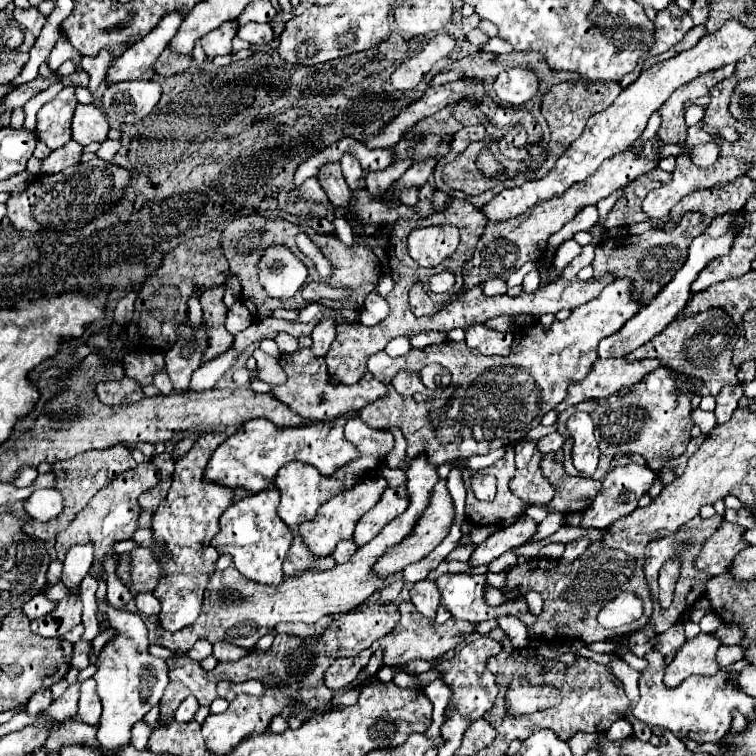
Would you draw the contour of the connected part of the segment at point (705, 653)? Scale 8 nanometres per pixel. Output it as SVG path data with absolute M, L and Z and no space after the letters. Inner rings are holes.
M700 633L698 637L688 639L676 653L674 661L666 667L666 687L678 687L690 675L716 675L716 671L720 669L714 657L718 647L720 641L714 635Z

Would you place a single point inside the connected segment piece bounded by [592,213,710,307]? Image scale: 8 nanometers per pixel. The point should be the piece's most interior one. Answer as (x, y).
(651, 259)

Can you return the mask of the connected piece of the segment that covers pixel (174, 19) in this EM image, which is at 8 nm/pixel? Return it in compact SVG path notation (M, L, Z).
M172 11L172 13L162 15L160 23L146 37L142 37L134 47L130 47L130 51L126 51L120 59L112 63L110 75L106 79L110 83L152 79L150 63L154 63L154 59L158 59L158 55L166 49L166 45L176 35L184 17L186 17L184 11Z

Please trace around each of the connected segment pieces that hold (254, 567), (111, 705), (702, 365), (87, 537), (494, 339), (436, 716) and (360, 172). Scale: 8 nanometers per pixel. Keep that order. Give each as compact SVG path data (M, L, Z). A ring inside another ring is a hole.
M274 487L262 493L244 497L242 501L230 505L220 515L220 531L210 541L210 545L216 547L218 553L232 557L236 569L246 579L254 583L262 583L262 585L282 583L282 577L284 577L282 563L292 543L290 527L278 519L276 509L278 509L278 491L274 491Z
M108 603L98 605L98 619L102 617L102 613L108 613L112 629L116 629L118 635L112 641L108 641L106 647L100 651L98 671L94 675L98 683L98 695L104 707L98 727L98 741L108 751L114 751L114 747L130 743L132 725L140 721L154 705L158 705L168 685L168 667L164 659L148 655L146 625L138 615L116 611Z
M708 309L688 319L674 319L662 333L652 337L646 345L640 345L636 351L626 355L626 361L640 359L658 359L662 367L670 369L674 375L684 375L686 379L702 381L702 387L692 391L692 395L718 395L724 385L738 385L738 369L732 365L732 349L738 341L738 325L724 311Z
M144 461L140 463L136 469L126 471L122 475L118 475L114 481L110 481L102 491L98 491L98 495L94 495L94 499L88 503L86 509L82 509L76 519L68 525L66 531L58 533L56 537L56 553L58 553L58 561L64 563L64 557L68 553L68 549L72 545L86 545L92 543L94 545L94 563L90 567L90 575L94 579L104 579L106 581L106 571L102 567L102 561L108 555L114 555L118 559L118 567L116 567L116 575L118 579L130 587L132 579L130 579L130 553L116 553L114 551L114 543L118 541L128 541L132 539L134 531L138 529L138 515L140 515L140 505L138 505L138 495L142 495L144 491L152 489L156 483L160 481L160 473L158 469L150 463Z
M474 325L474 327L466 329L466 345L470 349L476 347L482 355L506 357L510 353L512 333L500 333L500 331L488 329L486 325Z
M436 679L424 689L424 693L433 704L432 724L425 735L436 738L441 735L440 726L444 722L443 714L450 701L451 691L442 679Z
M344 155L342 157L342 161L340 161L340 165L342 165L342 173L344 173L344 179L346 179L346 183L348 183L348 187L352 189L352 193L358 193L358 191L362 191L362 189L366 189L366 175L364 175L364 169L360 167L360 163L352 157L352 155Z

